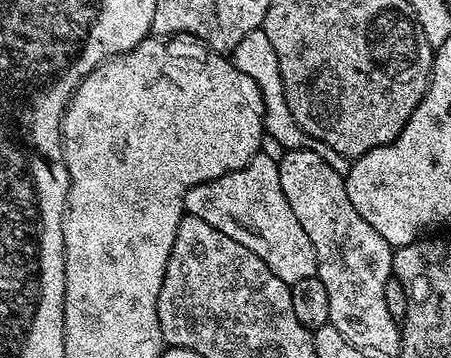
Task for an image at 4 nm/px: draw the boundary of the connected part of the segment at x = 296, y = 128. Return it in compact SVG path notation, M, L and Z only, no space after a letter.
M262 29L254 33L246 33L246 37L242 37L242 41L238 41L236 48L230 52L230 58L238 70L246 73L246 77L254 77L254 81L262 93L264 129L267 138L273 139L276 143L281 143L281 148L289 151L306 149L318 153L318 157L322 157L322 161L326 161L326 165L330 165L330 169L334 169L334 173L347 175L350 160L342 153L334 153L334 149L330 149L330 145L326 145L326 141L318 141L318 137L310 137L310 133L306 133L300 128L298 121L294 121L280 85L282 73L278 69L278 53L272 51L270 37L266 37L266 33Z

